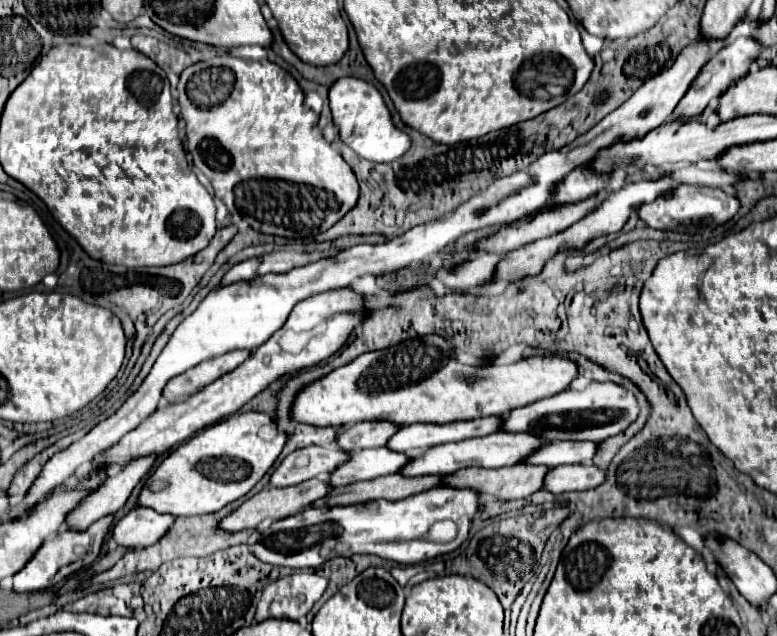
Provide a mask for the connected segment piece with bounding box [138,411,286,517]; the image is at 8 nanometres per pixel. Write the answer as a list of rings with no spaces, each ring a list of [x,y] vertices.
[[[256,411],[236,413],[198,431],[192,439],[164,455],[150,479],[168,481],[168,487],[162,491],[150,491],[148,485],[144,485],[138,495],[138,505],[174,517],[214,513],[226,503],[244,497],[274,465],[284,443],[286,433],[274,425],[270,415]]]

